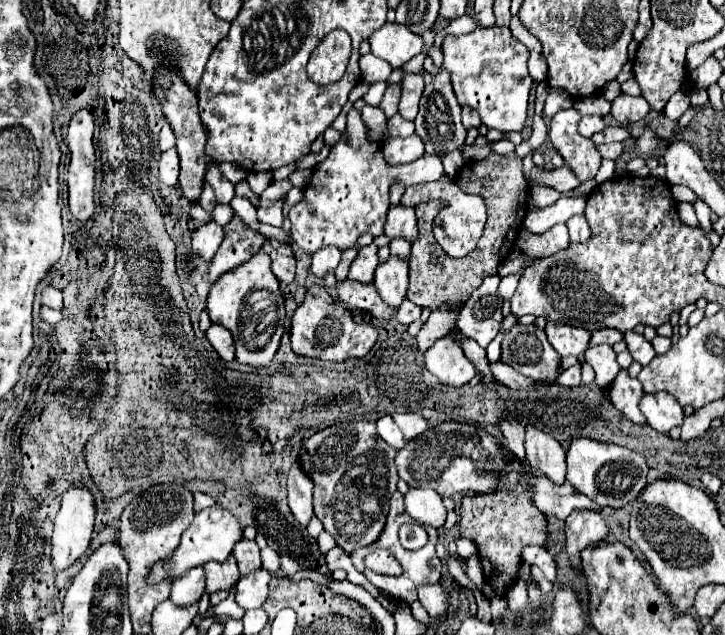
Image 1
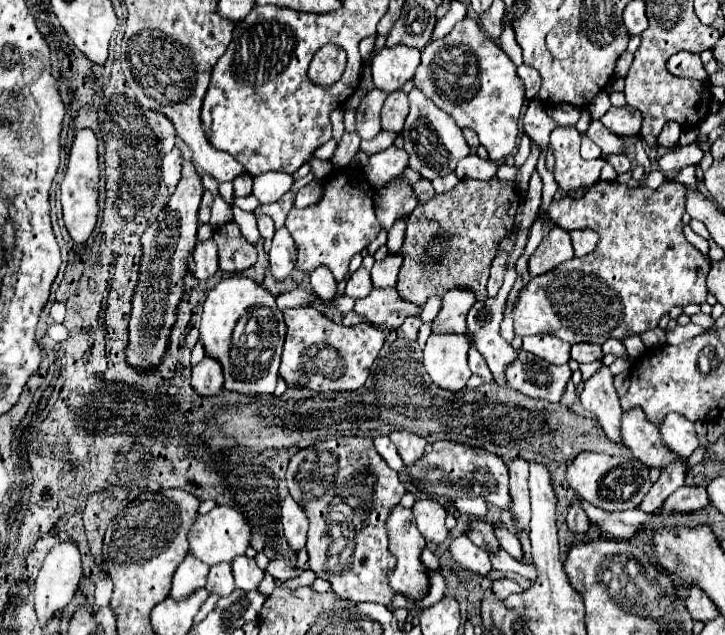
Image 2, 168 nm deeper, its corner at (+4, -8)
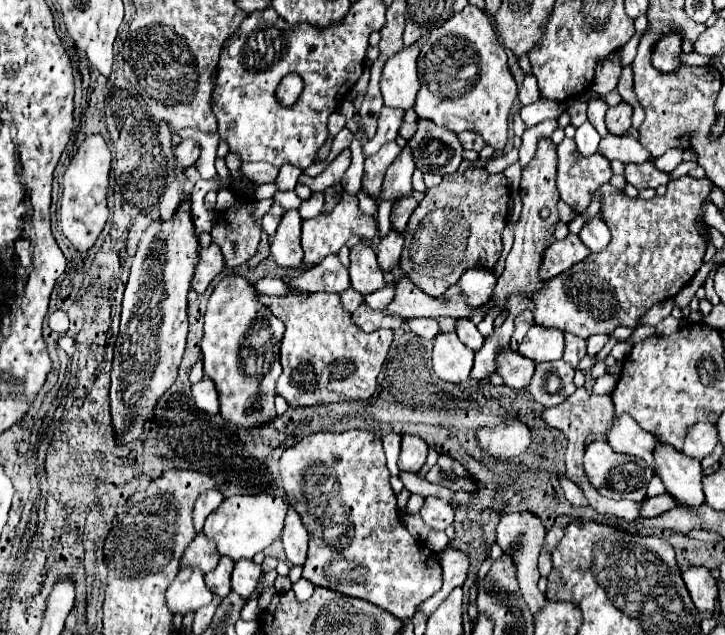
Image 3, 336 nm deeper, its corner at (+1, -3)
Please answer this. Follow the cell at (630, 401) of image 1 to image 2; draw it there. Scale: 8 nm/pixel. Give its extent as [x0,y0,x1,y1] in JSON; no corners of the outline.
[621,408,679,470]

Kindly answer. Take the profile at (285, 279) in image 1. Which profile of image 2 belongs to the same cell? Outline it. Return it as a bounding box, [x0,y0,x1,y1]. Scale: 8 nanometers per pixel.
[269,228,297,280]

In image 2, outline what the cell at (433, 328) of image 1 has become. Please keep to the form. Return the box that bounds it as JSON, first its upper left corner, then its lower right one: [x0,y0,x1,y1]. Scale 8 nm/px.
[433,288,477,334]

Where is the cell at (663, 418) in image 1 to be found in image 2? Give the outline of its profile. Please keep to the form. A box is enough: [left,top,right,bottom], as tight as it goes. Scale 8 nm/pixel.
[659,414,701,460]

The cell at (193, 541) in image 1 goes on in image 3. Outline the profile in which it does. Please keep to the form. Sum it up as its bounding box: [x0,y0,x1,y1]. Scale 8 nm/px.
[202,495,288,561]

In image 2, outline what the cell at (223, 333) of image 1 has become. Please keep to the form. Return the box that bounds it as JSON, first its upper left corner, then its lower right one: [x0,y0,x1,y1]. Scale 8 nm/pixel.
[191,356,223,396]

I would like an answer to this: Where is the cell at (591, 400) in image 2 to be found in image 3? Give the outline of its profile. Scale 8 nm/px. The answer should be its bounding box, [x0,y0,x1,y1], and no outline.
[606,415,654,469]

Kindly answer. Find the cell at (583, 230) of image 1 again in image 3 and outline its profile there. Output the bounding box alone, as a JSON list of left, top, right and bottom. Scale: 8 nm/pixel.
[578,217,610,253]

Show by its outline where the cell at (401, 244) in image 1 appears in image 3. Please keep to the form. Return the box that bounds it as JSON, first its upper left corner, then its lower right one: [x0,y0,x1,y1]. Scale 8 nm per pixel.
[392,197,418,231]

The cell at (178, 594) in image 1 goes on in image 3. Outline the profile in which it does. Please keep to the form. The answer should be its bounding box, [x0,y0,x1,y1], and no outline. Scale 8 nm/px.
[180,533,220,573]

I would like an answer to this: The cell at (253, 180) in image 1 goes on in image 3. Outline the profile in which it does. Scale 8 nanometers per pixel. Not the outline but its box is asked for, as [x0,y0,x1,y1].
[276,165,302,191]

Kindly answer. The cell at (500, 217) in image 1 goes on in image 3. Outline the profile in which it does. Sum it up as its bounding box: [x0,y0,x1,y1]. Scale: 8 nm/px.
[400,167,510,297]

